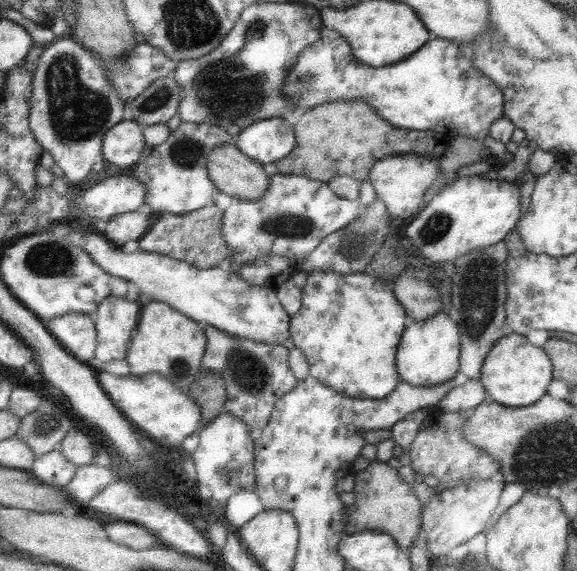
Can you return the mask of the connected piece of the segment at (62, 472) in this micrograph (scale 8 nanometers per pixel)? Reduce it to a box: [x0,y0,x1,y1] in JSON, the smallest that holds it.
[29,448,76,488]

